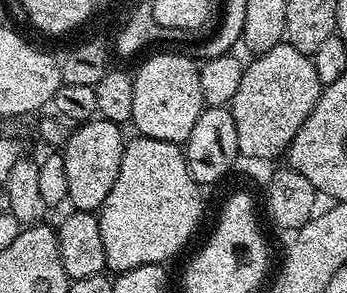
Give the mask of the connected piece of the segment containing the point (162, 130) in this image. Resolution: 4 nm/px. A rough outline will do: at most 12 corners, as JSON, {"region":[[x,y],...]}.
{"region":[[175,52],[133,72],[131,124],[186,145],[205,105],[199,64]]}

